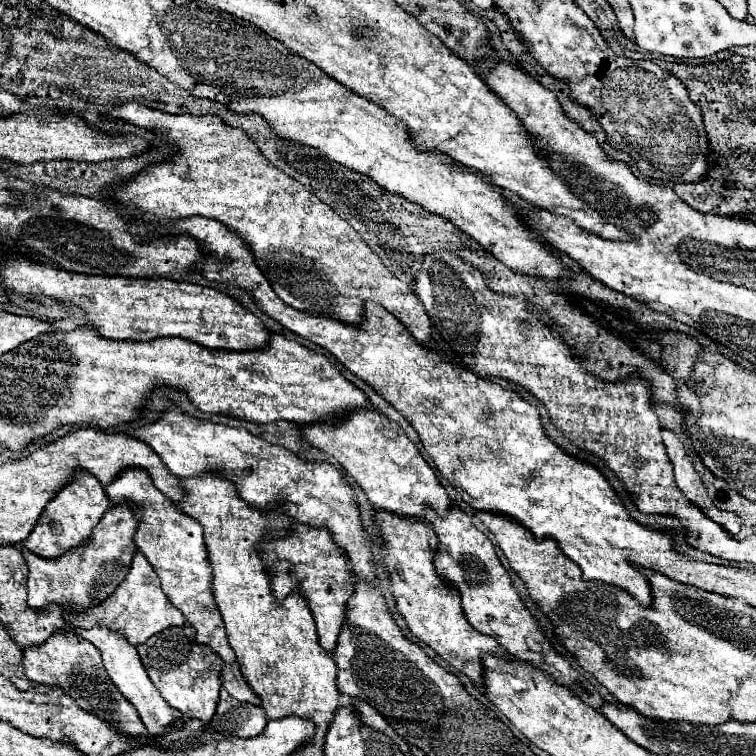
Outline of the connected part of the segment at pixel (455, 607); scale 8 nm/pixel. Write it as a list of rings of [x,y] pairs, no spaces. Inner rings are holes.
[[[374,507],[374,523],[378,525],[380,537],[384,539],[382,563],[388,569],[390,591],[396,599],[398,613],[408,623],[408,629],[412,631],[412,635],[416,635],[418,641],[434,649],[446,663],[456,667],[470,681],[480,683],[482,681],[480,653],[488,651],[502,657],[508,657],[508,653],[502,651],[502,647],[496,645],[496,641],[474,631],[474,627],[464,619],[464,613],[460,607],[460,595],[456,593],[456,589],[448,587],[436,575],[432,559],[438,547],[438,539],[430,523],[424,519],[424,515],[406,517],[406,515],[396,515],[392,511],[384,511],[378,507]],[[398,521],[402,521],[402,525]]]

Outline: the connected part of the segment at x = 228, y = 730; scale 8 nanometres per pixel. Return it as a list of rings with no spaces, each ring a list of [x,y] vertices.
[[[220,689],[220,701],[216,707],[216,715],[210,721],[210,727],[222,735],[234,737],[256,737],[264,731],[268,719],[260,705],[248,705],[236,701],[228,695],[228,691]]]

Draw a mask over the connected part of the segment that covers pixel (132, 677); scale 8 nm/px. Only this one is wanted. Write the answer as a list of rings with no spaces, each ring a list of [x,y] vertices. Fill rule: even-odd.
[[[94,627],[94,629],[88,629],[88,631],[76,631],[76,633],[82,639],[86,639],[92,645],[98,647],[98,651],[102,655],[102,661],[104,661],[104,667],[108,671],[108,677],[114,681],[114,685],[120,689],[120,693],[136,707],[136,711],[138,711],[142,723],[146,725],[146,729],[150,731],[150,735],[160,737],[160,735],[168,733],[168,727],[174,721],[180,721],[182,719],[180,711],[176,711],[168,703],[164,703],[164,699],[156,691],[154,683],[148,679],[148,675],[144,675],[144,667],[140,663],[140,657],[138,657],[136,647],[132,647],[130,643],[124,643],[124,639],[120,639],[120,635],[108,631],[106,627]]]

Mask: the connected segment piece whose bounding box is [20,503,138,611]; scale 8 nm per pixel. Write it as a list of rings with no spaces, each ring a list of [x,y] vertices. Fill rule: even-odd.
[[[122,503],[104,513],[100,523],[94,527],[94,539],[90,539],[84,547],[76,547],[76,551],[68,551],[68,555],[62,555],[60,559],[40,559],[20,545],[28,565],[28,605],[32,609],[42,609],[54,601],[62,609],[76,607],[86,611],[106,601],[130,571],[130,563],[136,553],[132,543],[136,527],[138,523],[132,503]]]

